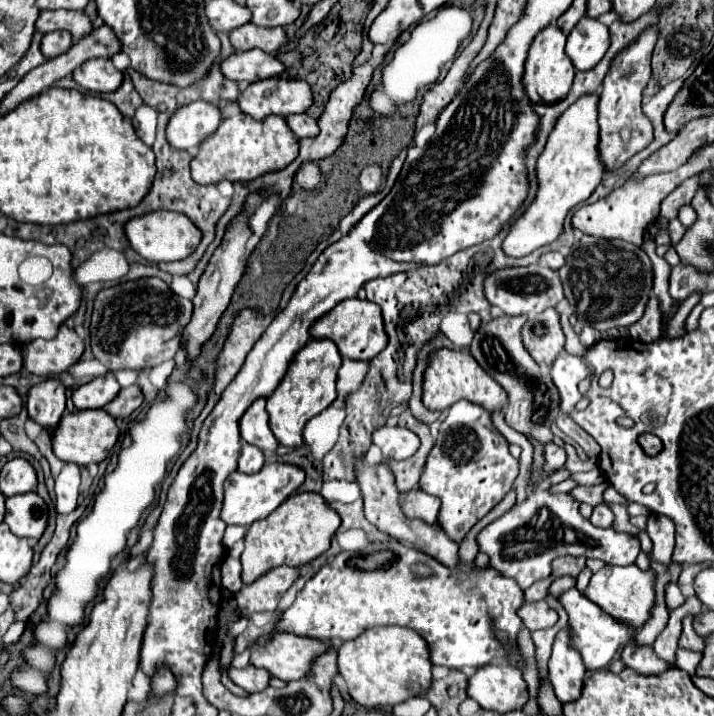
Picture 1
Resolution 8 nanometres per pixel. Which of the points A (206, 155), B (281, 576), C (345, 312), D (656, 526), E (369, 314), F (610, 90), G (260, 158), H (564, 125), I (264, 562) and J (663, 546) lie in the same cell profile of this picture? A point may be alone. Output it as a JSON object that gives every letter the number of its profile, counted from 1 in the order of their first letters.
{"A":1,"B":2,"C":3,"D":4,"E":3,"F":5,"G":1,"H":6,"I":7,"J":4}

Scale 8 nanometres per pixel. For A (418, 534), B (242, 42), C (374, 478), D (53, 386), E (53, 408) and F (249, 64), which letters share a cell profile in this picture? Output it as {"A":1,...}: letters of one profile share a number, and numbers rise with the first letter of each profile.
{"A":1,"B":2,"C":1,"D":3,"E":3,"F":4}

